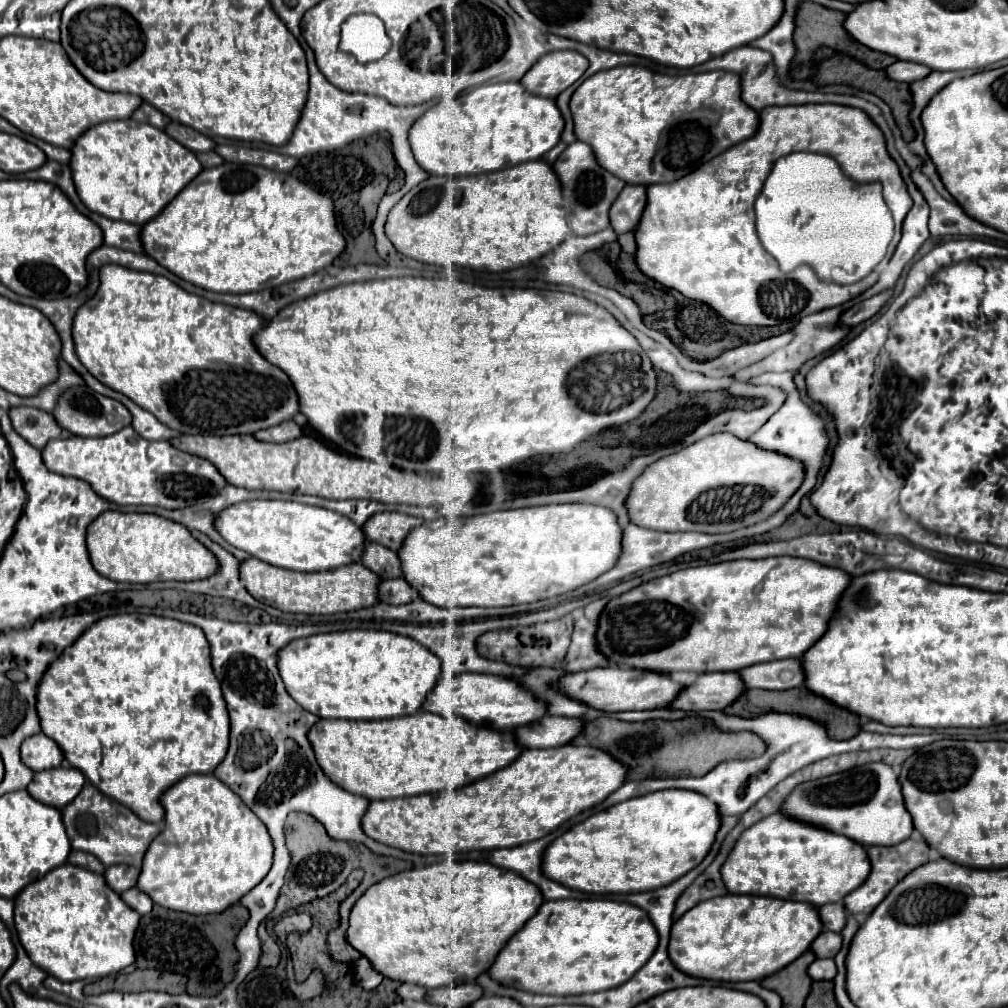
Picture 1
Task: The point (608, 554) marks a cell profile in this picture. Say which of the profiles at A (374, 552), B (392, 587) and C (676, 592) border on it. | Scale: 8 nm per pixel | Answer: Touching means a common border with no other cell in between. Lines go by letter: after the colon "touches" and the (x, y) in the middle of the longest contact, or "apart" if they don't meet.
A: touches (400, 564)
B: touches (409, 583)
C: apart

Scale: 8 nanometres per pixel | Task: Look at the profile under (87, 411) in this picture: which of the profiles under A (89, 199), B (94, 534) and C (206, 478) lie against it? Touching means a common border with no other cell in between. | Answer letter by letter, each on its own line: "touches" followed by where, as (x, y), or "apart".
A: apart
B: apart
C: touches (101, 436)

